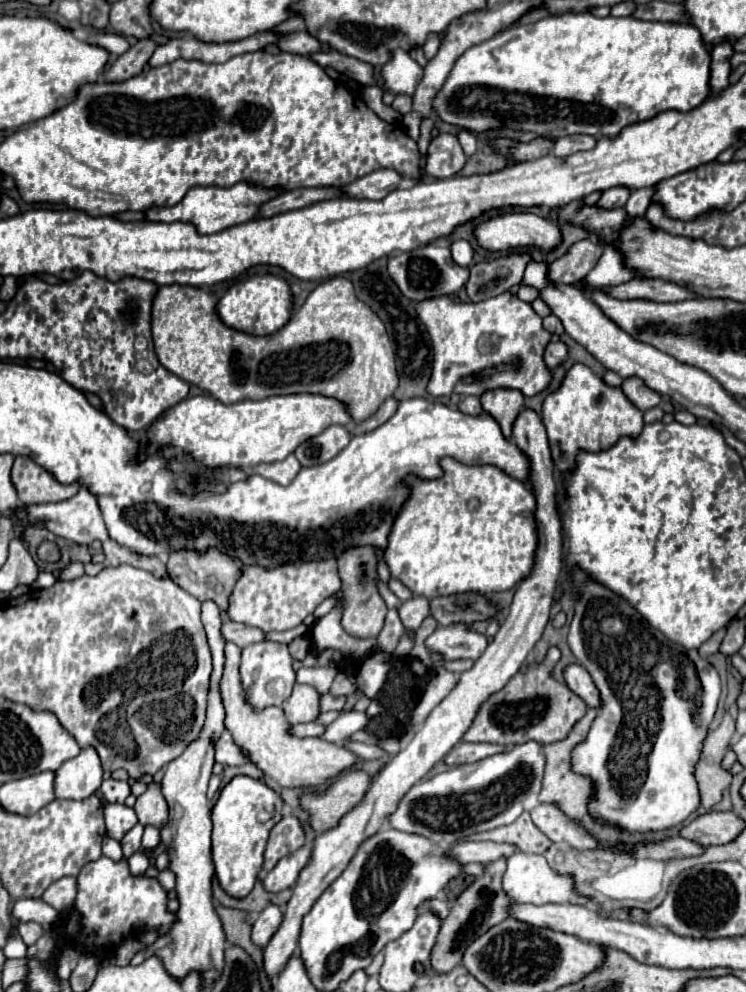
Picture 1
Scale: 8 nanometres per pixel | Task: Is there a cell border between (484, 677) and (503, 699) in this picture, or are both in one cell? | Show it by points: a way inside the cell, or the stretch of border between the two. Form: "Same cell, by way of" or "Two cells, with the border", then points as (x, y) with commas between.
Two cells, with the border (462, 741), (462, 736), (472, 725), (483, 701), (486, 701), (487, 697), (490, 697), (494, 692), (502, 690), (524, 667), (524, 664), (528, 662)

